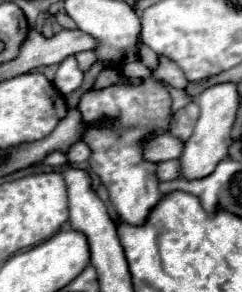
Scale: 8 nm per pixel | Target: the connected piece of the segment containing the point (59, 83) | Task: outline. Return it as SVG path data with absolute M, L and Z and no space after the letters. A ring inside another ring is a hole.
M70 55L70 57L66 57L66 59L60 63L52 85L54 85L54 89L60 91L60 93L72 93L74 89L80 87L80 83L82 83L82 71L80 71L80 67L78 67L78 63L76 63L76 57Z

